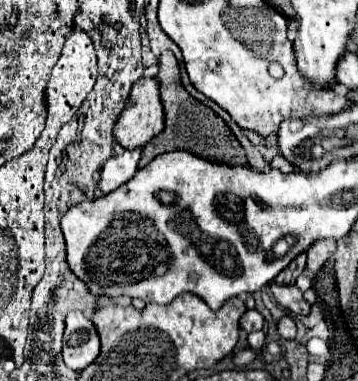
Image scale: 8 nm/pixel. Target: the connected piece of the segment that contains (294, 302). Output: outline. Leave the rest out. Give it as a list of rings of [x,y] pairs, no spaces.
[[[272,284],[270,290],[272,290],[276,302],[278,302],[284,310],[288,310],[288,312],[292,312],[292,314],[296,314],[296,316],[300,316],[300,314],[302,314],[302,316],[310,314],[310,304],[304,300],[304,296],[302,296],[302,292],[298,290],[298,286],[294,286],[294,284],[290,284],[290,286]]]

